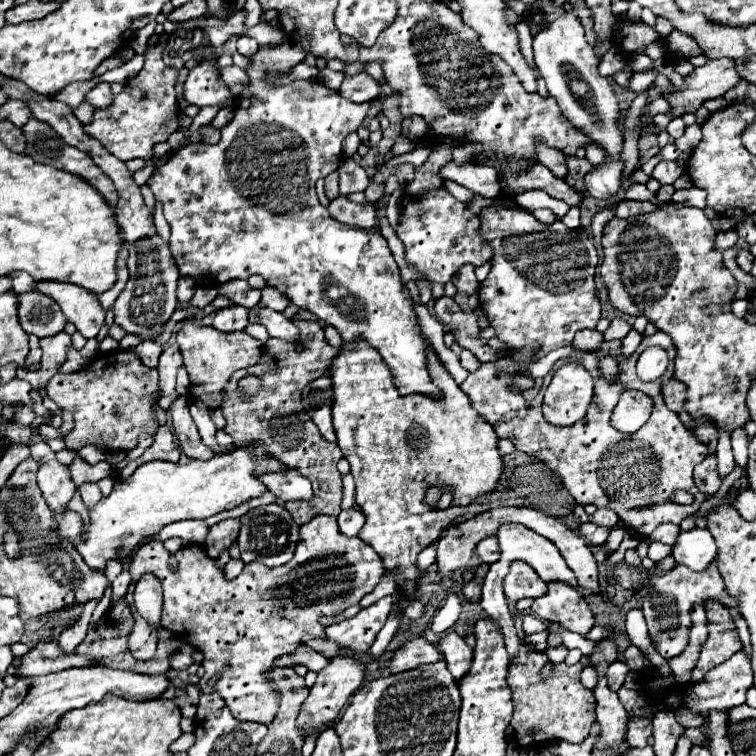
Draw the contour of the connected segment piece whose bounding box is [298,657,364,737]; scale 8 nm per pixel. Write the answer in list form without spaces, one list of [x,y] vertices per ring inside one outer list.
[[[334,657],[328,667],[324,667],[318,677],[314,687],[310,689],[306,701],[302,703],[300,715],[298,715],[298,729],[302,729],[304,737],[312,735],[312,733],[322,733],[324,729],[330,727],[330,723],[334,723],[338,719],[338,713],[342,711],[342,707],[346,705],[348,697],[360,689],[364,681],[364,665],[354,659],[354,657]]]

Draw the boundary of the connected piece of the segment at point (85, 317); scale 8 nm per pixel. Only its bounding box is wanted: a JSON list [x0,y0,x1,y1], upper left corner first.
[36,281,106,339]

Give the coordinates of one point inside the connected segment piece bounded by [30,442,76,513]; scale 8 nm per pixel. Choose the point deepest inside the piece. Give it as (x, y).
(54, 480)

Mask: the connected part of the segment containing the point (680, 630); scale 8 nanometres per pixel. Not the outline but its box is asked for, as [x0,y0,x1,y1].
[612,559,738,659]

